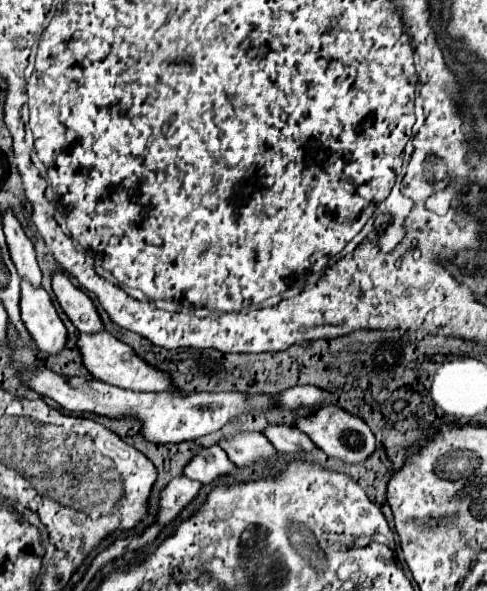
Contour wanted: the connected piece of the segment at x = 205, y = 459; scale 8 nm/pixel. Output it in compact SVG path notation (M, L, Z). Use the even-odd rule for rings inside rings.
M210 446L204 448L200 456L194 456L190 460L190 464L184 468L184 476L188 476L190 480L198 480L202 484L212 484L236 470L238 466L226 456L226 452L220 446Z

